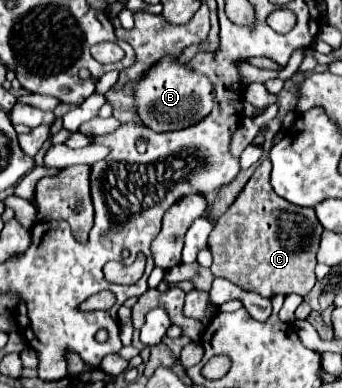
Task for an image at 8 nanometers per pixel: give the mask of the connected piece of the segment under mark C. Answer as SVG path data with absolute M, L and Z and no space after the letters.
M264 157L242 193L216 221L216 227L208 237L208 249L214 255L212 273L232 281L244 291L260 293L264 297L278 293L306 295L316 283L314 267L322 225L314 209L298 207L276 195L270 185L270 171L272 161Z

